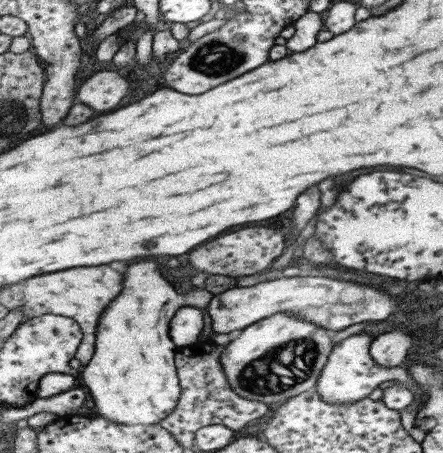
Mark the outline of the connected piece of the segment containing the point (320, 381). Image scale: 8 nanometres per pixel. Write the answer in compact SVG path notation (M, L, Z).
M364 329L361 331L348 336L347 338L335 343L330 350L330 353L327 355L325 364L322 366L320 370L319 376L316 380L316 385L314 386L315 390L318 392L319 396L328 403L352 403L356 400L361 400L362 398L367 397L367 395L376 387L379 387L383 382L393 381L399 382L399 385L407 386L407 388L411 392L415 392L415 396L417 396L417 392L420 391L419 386L413 384L413 379L408 375L408 372L403 369L400 365L397 366L381 366L376 365L375 361L372 359L370 355L369 345L372 341L372 337L369 333L365 332Z

